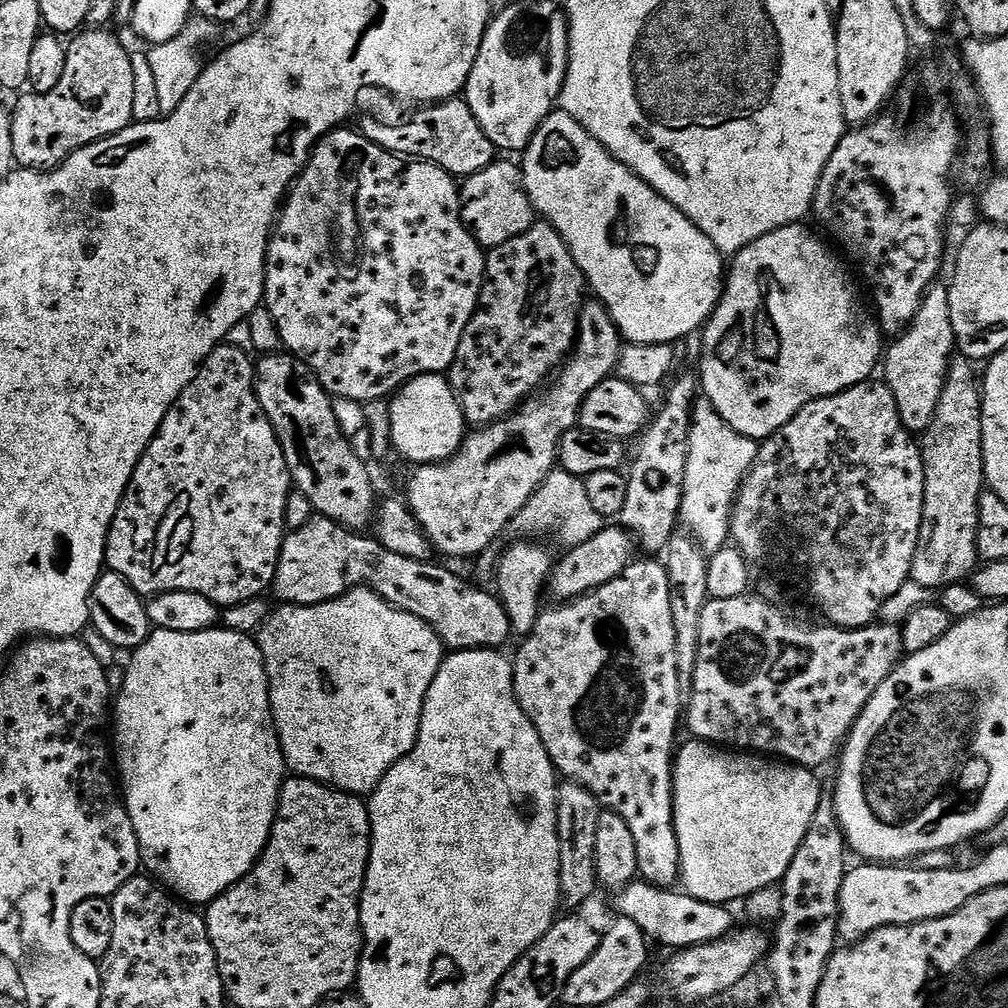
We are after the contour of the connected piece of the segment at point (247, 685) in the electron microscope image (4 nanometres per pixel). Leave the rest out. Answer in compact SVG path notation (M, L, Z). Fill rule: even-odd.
M217 626L194 634L174 634L174 630L153 631L148 641L135 649L131 656L132 661L124 672L124 685L120 688L120 697L117 700L115 697L114 700L114 764L118 769L119 783L122 785L124 807L128 809L130 822L140 843L140 863L145 869L149 868L147 871L181 901L192 906L207 906L217 900L223 892L235 886L243 876L247 876L260 860L276 821L280 787L286 779L284 751L276 733L276 723L272 721L272 703L268 693L268 675L264 669L262 650L249 633L231 632L228 628Z

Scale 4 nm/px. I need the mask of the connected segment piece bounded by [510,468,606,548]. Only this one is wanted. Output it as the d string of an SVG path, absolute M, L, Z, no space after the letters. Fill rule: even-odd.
M563 468L553 469L533 494L526 506L513 518L510 525L520 538L540 538L542 534L556 536L565 547L576 547L594 538L606 526L606 518L594 509L586 497L584 481Z

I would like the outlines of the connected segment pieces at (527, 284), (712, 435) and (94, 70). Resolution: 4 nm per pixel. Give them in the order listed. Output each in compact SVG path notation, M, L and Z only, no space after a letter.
M532 224L526 234L518 234L518 238L510 238L510 242L502 242L502 246L487 253L480 305L470 318L462 334L462 342L458 342L452 367L446 373L469 425L492 424L512 415L552 371L553 375L569 359L580 331L580 312L586 303L584 292L584 275L578 262L574 262L574 254L570 254L562 234L558 234L553 224Z
M700 398L693 403L680 518L683 527L688 527L685 528L687 535L700 545L701 552L711 554L729 543L732 508L746 474L754 466L757 447L757 441L738 434L734 426L726 423L709 400Z
M84 30L73 39L64 56L64 69L56 85L41 96L21 95L12 115L12 158L20 168L51 170L87 144L118 134L133 123L136 112L136 68L126 49L108 30Z

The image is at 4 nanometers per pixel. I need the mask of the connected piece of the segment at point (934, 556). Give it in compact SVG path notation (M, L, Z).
M953 359L942 398L930 426L922 433L924 509L911 579L918 586L943 590L967 581L978 568L978 502L986 490L982 446L982 388L967 359Z

